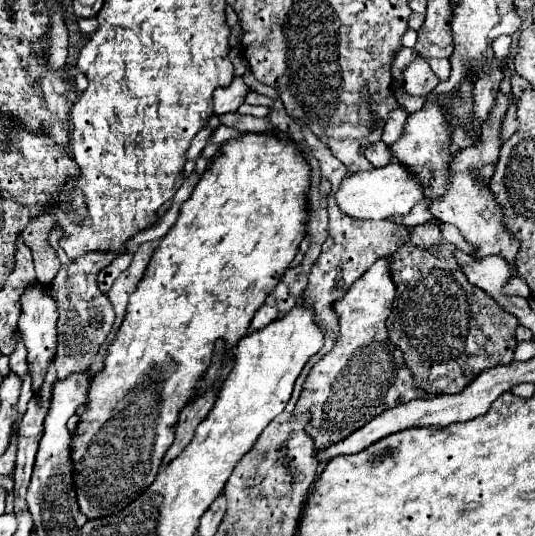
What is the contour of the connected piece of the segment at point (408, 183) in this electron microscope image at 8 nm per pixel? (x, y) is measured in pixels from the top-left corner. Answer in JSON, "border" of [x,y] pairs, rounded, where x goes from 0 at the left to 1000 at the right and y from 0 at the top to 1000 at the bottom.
{"border":[[[727,304],[712,315],[693,315],[679,323],[652,326],[637,338],[634,356],[626,360],[630,382],[641,397],[671,409],[731,409],[731,405],[753,405],[761,401],[776,379],[783,379],[791,364],[791,349],[783,349],[783,334],[776,326],[764,326],[761,312],[746,304]]]}

